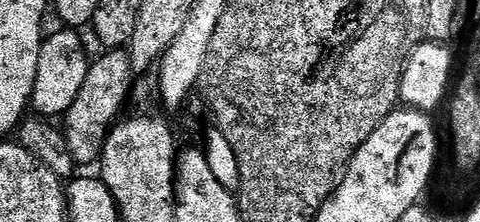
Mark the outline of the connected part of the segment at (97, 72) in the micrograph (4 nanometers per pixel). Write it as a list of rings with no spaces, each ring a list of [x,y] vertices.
[[[111,49],[101,55],[103,57],[95,56],[91,60],[88,76],[84,78],[84,87],[80,87],[76,103],[72,103],[72,107],[64,114],[64,132],[68,147],[79,166],[90,165],[93,161],[95,164],[101,158],[106,136],[119,120],[118,112],[136,80],[132,59],[126,49]]]

